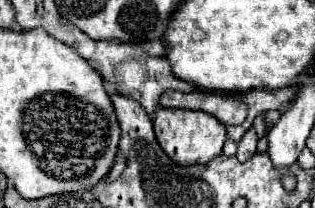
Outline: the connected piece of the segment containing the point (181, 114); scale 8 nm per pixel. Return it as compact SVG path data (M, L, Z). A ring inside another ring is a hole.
M157 108L153 114L153 128L159 146L165 154L179 166L207 164L217 158L225 144L225 124L215 116L197 110L177 110L177 108Z

